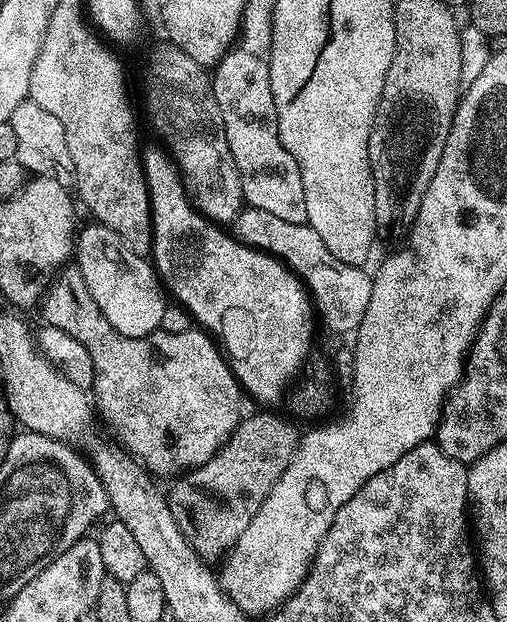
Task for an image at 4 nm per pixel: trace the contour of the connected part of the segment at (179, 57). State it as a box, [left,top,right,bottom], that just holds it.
[145,45,246,223]

